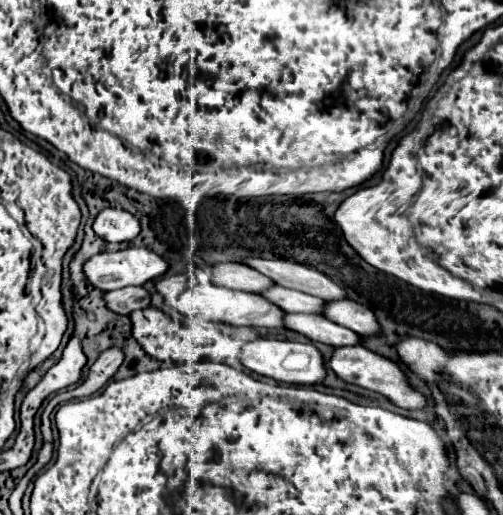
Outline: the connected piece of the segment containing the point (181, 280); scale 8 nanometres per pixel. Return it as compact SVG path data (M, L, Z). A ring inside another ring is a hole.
M178 274L178 276L164 276L156 282L156 292L160 296L164 296L166 300L176 298L184 288L186 288L186 274Z

